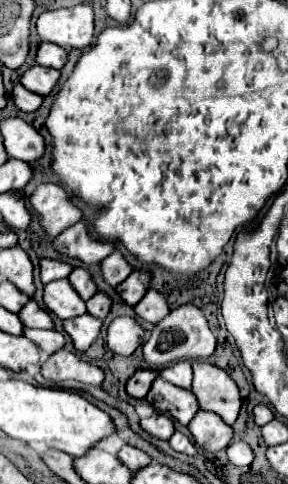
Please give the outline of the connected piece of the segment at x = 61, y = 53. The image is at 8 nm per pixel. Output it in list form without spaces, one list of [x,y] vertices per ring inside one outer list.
[[[40,43],[36,51],[36,63],[42,67],[52,67],[52,69],[62,69],[66,63],[66,51],[60,45],[54,43]]]

